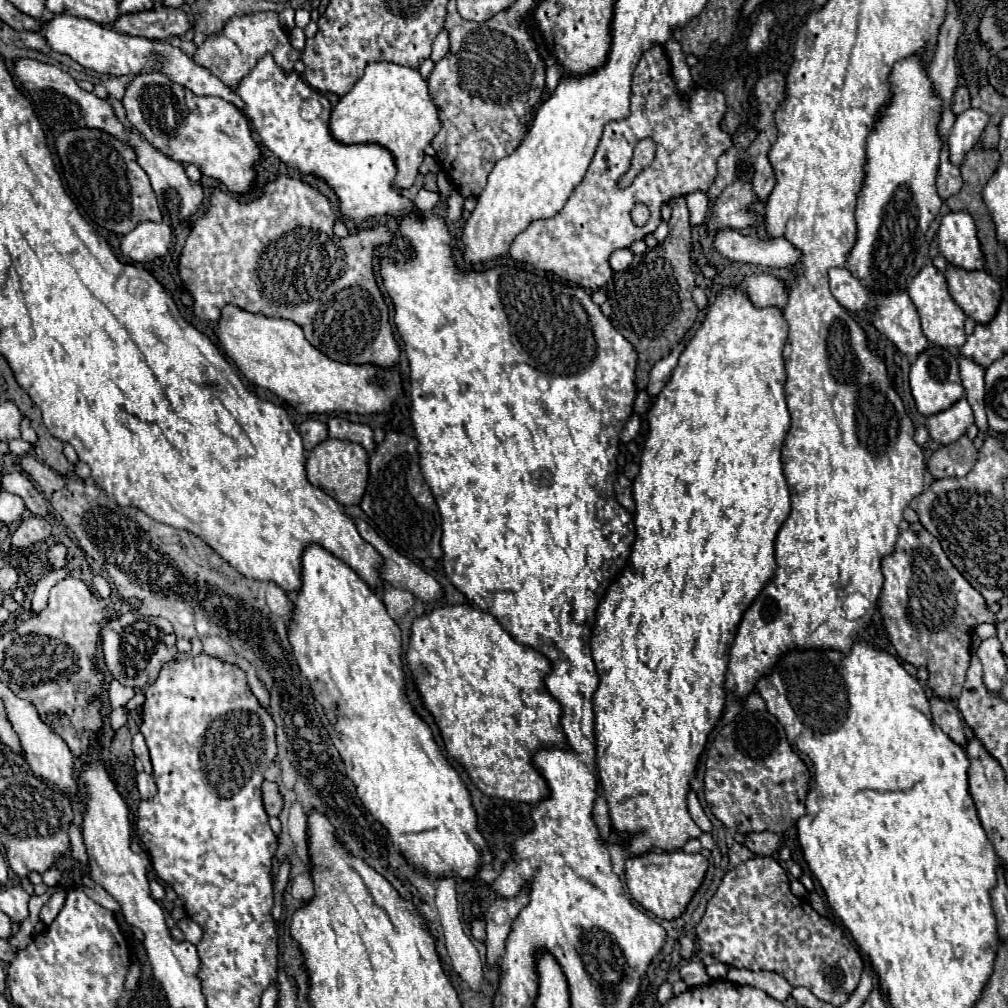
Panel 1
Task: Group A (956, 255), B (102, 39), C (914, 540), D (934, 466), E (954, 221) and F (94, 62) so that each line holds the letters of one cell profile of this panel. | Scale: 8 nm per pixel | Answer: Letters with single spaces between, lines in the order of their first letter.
A E
B F
C
D

